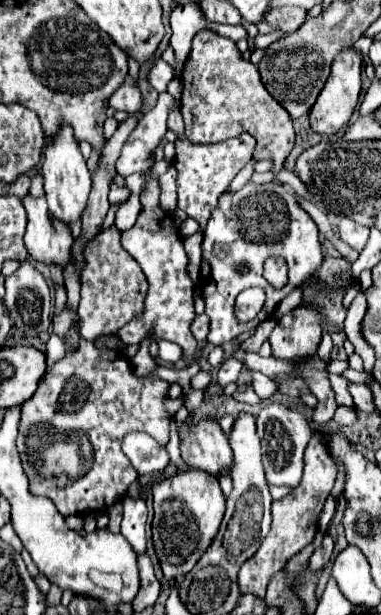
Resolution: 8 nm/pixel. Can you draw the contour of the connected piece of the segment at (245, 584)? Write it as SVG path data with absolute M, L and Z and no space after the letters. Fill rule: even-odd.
M317 431L311 437L307 451L305 451L305 473L303 473L299 487L295 487L293 493L289 493L287 497L273 501L271 531L263 539L259 551L247 563L243 563L243 567L239 571L241 593L253 593L257 597L265 597L269 577L275 575L277 571L281 571L293 555L297 555L303 547L307 547L313 541L313 537L317 533L317 519L319 519L319 513L323 509L327 495L333 489L335 475L337 475L337 463L327 453L325 435L321 431Z

